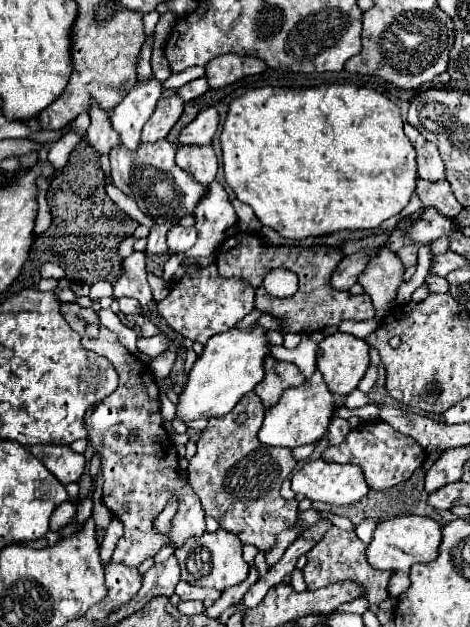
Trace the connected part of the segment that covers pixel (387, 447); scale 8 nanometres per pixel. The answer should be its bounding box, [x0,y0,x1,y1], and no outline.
[322,421,424,489]

